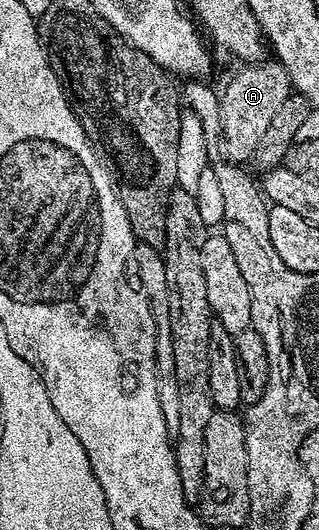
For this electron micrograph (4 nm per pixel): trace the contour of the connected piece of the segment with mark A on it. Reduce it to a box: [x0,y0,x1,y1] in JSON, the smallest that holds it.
[220,58,293,164]

